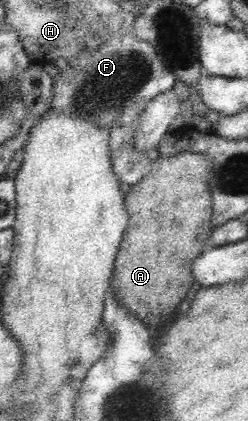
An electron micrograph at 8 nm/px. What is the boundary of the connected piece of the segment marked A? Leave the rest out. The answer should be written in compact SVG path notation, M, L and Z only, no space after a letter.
M198 153L159 157L157 160L152 160L151 172L139 184L135 184L131 192L126 193L125 210L129 214L129 226L115 260L110 289L113 290L113 297L144 323L161 324L161 320L169 318L153 314L176 312L177 306L180 305L177 302L181 302L181 298L187 296L191 284L195 282L191 274L191 264L199 256L199 252L205 252L205 242L209 240L211 230L214 229L211 224L211 192L209 192L211 166L213 163L207 162L206 157Z

